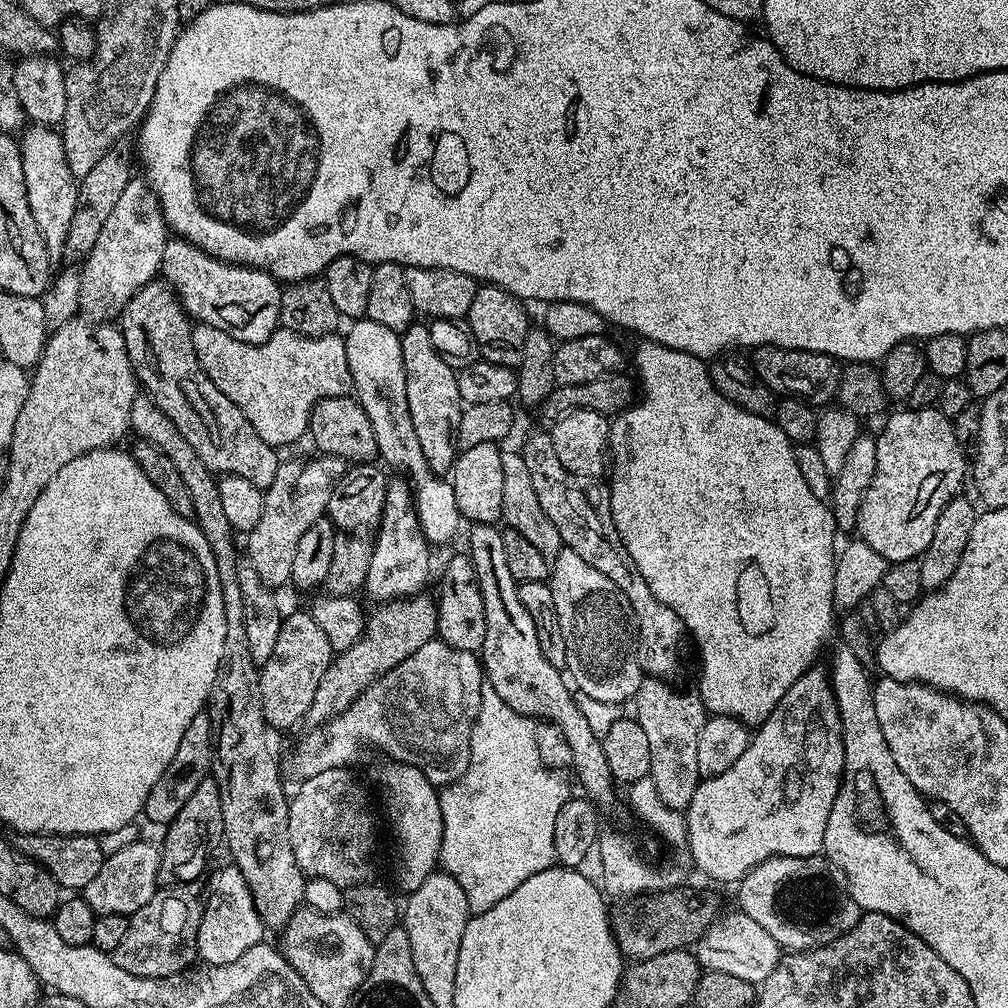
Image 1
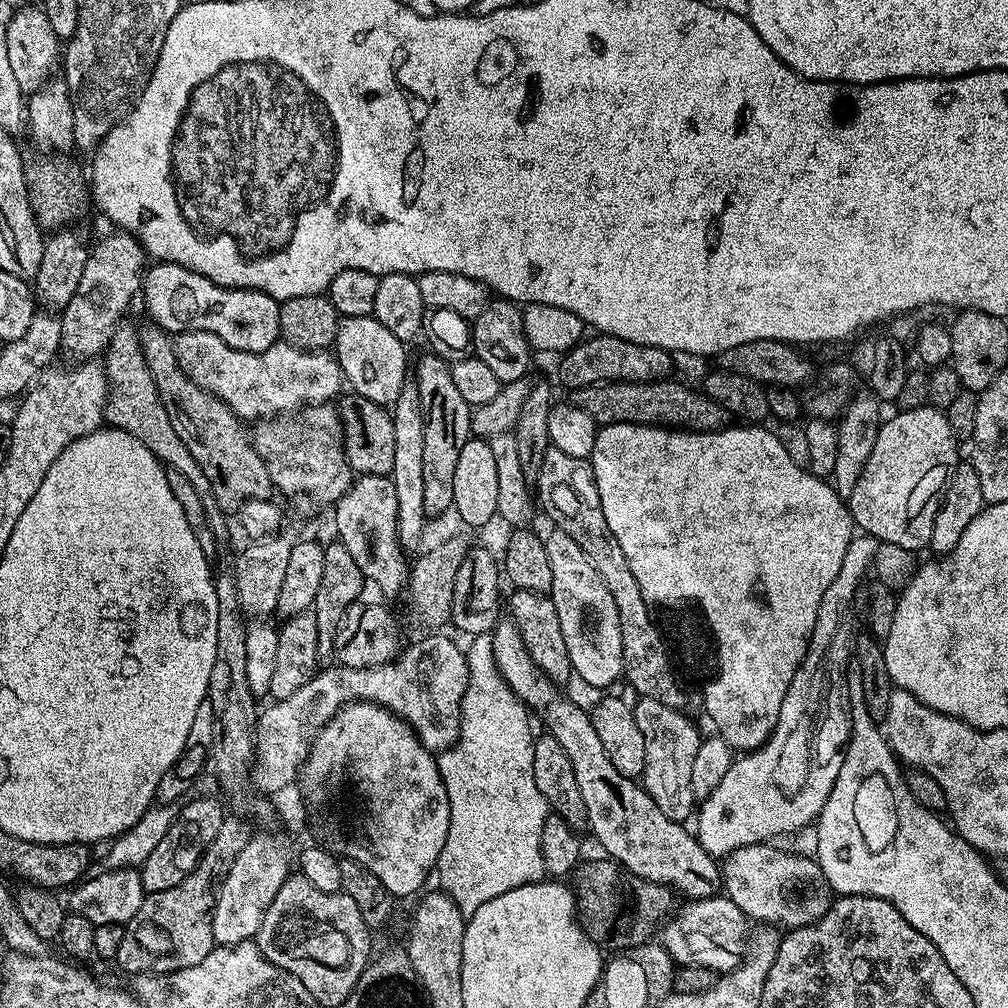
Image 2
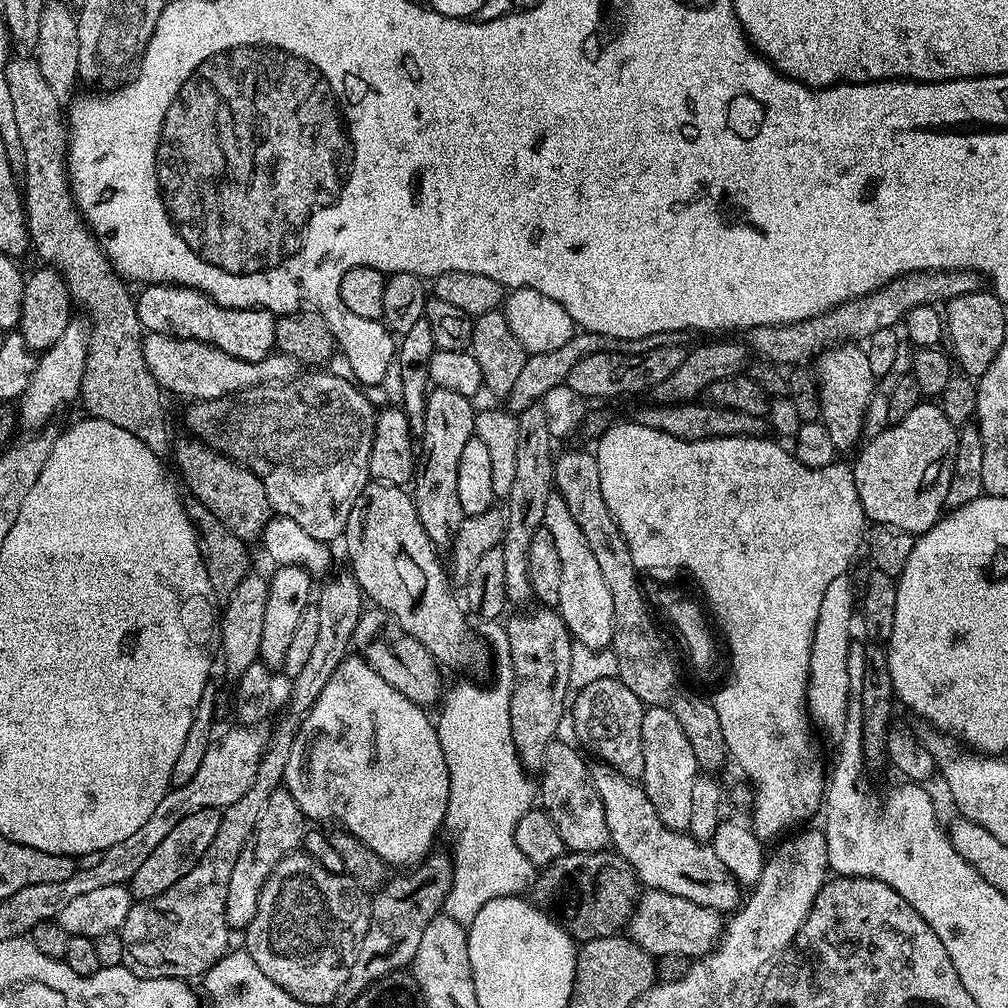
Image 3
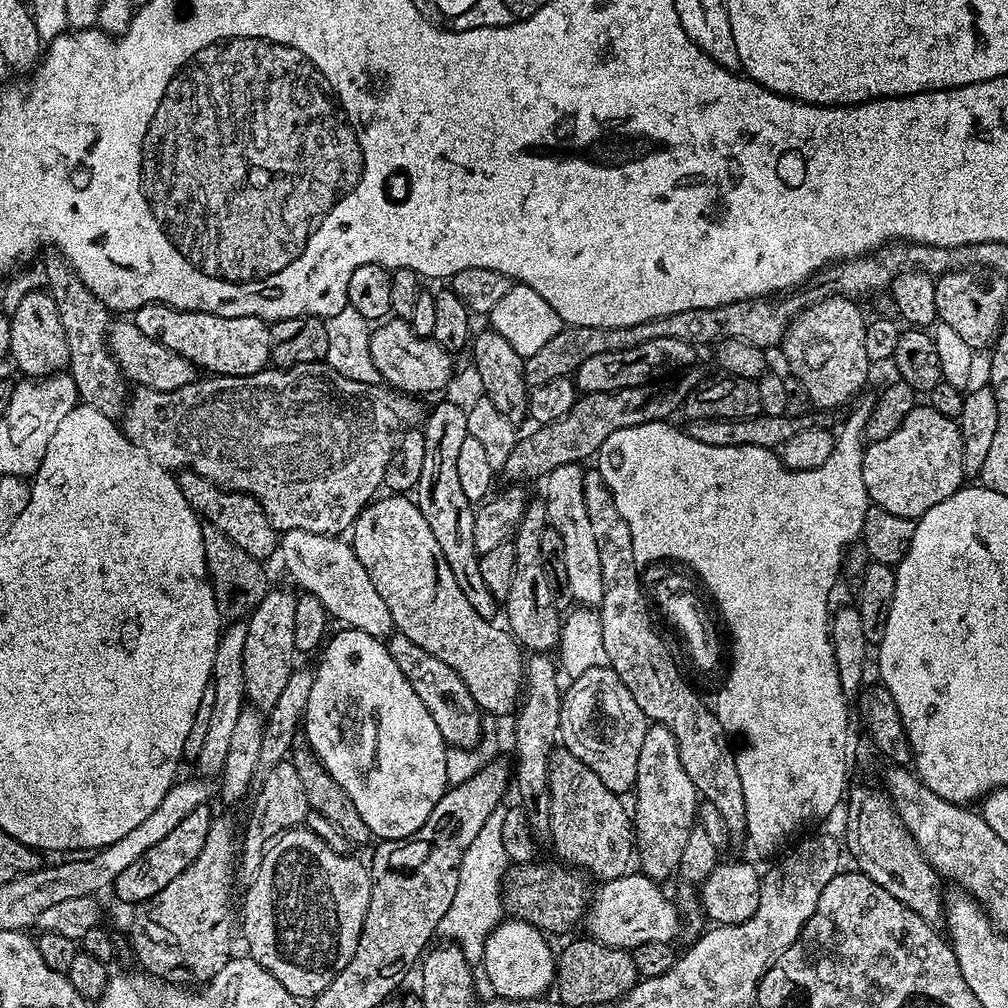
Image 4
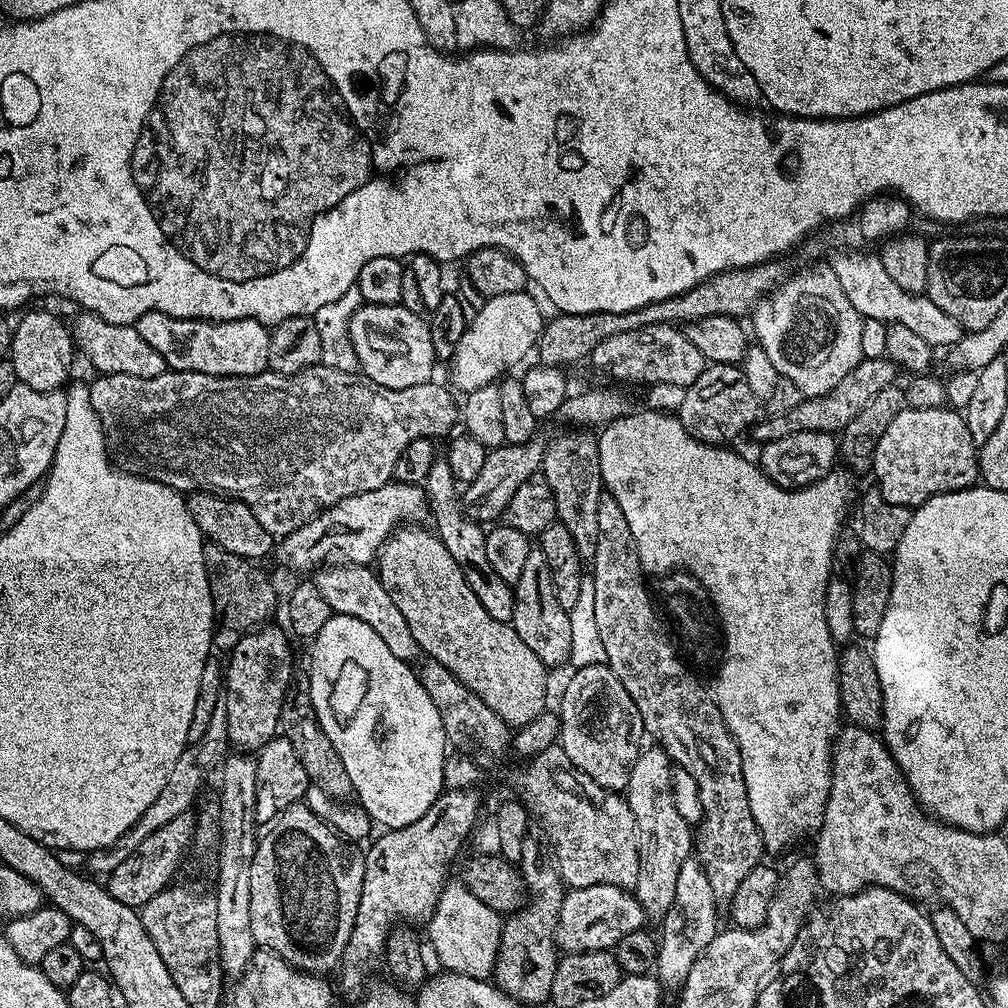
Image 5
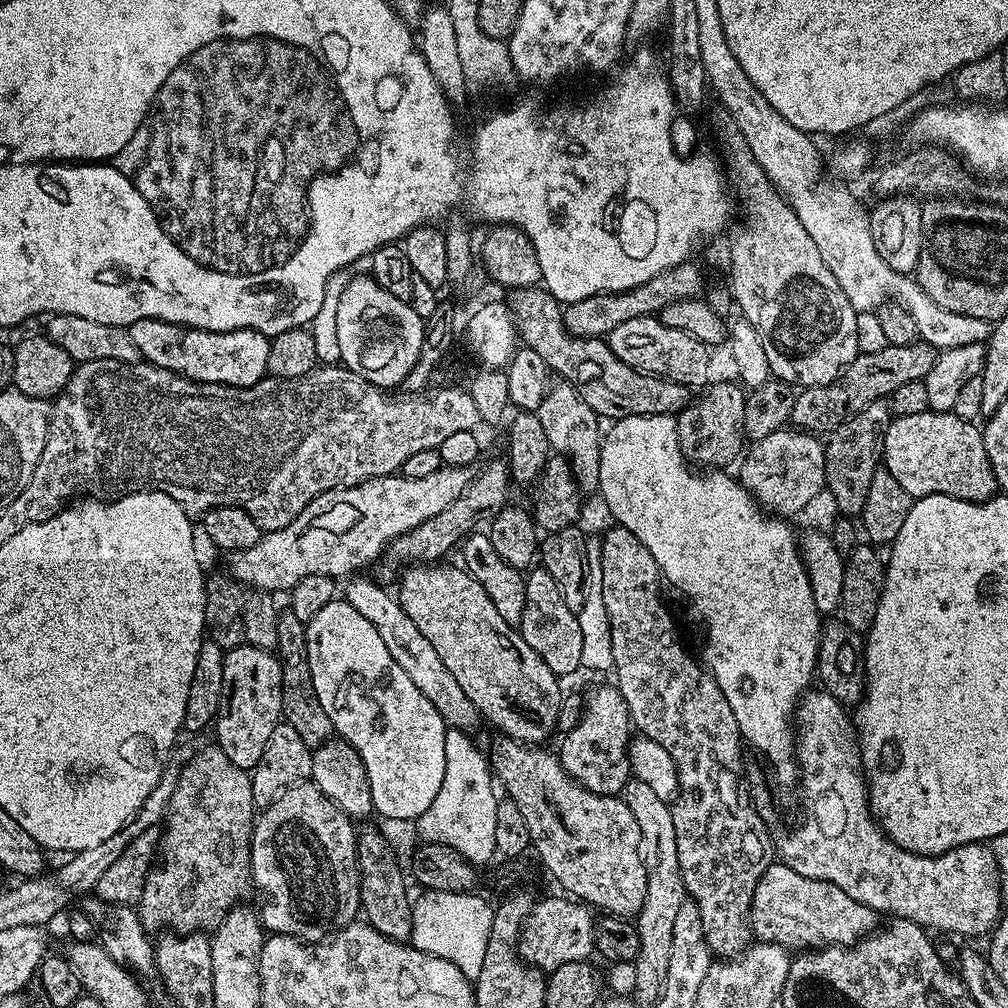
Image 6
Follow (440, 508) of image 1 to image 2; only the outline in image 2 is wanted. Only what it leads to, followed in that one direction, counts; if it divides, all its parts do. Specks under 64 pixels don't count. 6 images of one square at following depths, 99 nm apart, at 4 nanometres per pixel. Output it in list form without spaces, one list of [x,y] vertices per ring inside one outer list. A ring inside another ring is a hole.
[[[345,316],[338,326],[334,355],[343,379],[355,395],[366,398],[381,406],[392,406],[399,396],[399,391],[406,381],[407,370],[410,370],[410,360],[404,353],[405,341],[394,338],[382,322],[373,320],[371,316]]]

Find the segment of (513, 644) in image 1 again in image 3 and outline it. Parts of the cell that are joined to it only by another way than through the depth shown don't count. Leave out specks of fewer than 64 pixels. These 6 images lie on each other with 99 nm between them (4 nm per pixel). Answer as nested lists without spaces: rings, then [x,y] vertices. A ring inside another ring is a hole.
[[[606,763],[593,765],[590,768],[592,785],[604,807],[611,847],[633,868],[637,881],[645,889],[662,890],[678,898],[695,900],[721,914],[731,913],[741,903],[742,888],[726,866],[717,863],[715,854],[711,850],[705,851],[696,868],[696,851],[702,848],[701,841],[687,832],[675,832],[666,827],[662,818],[658,818],[658,810],[654,810],[654,802],[650,802],[635,779],[614,771]]]

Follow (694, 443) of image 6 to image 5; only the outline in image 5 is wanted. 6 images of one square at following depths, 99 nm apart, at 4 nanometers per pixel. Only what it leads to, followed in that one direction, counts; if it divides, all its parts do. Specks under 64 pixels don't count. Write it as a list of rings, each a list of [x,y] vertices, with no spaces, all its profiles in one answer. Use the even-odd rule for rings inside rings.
[[[708,364],[704,372],[695,382],[683,389],[678,415],[682,426],[693,436],[695,440],[701,440],[704,444],[717,446],[727,445],[728,440],[740,436],[749,431],[761,415],[762,401],[756,397],[754,390],[750,390],[750,382],[746,382],[743,367],[734,364]]]

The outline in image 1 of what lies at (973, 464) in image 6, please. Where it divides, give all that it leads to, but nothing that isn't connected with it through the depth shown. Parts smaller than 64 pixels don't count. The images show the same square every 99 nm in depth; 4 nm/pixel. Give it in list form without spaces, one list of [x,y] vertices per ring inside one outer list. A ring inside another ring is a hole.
[[[936,406],[908,408],[903,411],[894,413],[876,436],[878,466],[874,482],[870,482],[862,498],[855,526],[859,539],[865,540],[870,550],[878,550],[884,560],[893,564],[915,560],[926,550],[926,546],[930,546],[930,538],[934,538],[934,525],[938,523],[938,514],[942,514],[953,496],[961,491],[960,483],[966,480],[965,449],[954,434],[952,420],[942,415]]]

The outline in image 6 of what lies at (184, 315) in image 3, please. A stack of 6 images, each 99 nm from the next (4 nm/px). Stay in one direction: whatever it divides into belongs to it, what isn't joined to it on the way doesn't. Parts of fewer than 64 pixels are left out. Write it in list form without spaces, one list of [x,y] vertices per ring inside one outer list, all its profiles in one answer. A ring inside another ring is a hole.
[[[142,318],[127,327],[134,346],[147,363],[185,376],[199,384],[225,384],[235,388],[254,386],[265,379],[270,358],[270,340],[253,328],[233,332],[207,332],[201,328],[185,328],[165,320]]]

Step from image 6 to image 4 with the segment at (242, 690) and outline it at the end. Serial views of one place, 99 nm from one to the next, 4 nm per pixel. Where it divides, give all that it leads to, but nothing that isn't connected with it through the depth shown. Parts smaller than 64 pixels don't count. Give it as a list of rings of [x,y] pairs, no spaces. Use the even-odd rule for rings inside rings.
[[[273,587],[262,598],[262,602],[247,617],[248,633],[246,634],[246,646],[244,647],[244,694],[247,703],[251,707],[267,714],[278,698],[282,695],[282,690],[286,687],[286,682],[290,682],[290,674],[294,671],[292,664],[298,659],[298,653],[294,646],[294,606],[296,596],[293,593],[283,592],[282,589]]]

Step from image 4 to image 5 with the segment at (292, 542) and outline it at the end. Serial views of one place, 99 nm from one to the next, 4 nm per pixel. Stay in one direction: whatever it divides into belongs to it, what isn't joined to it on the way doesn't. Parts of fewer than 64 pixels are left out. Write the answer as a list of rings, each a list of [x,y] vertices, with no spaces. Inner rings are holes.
[[[337,564],[325,567],[320,574],[320,577],[315,577],[314,583],[318,590],[322,590],[322,598],[330,602],[335,615],[366,622],[366,626],[370,626],[370,630],[374,630],[374,634],[386,642],[387,648],[396,658],[412,662],[415,656],[421,655],[418,642],[414,642],[414,634],[410,634],[410,626],[406,626],[406,618],[402,618],[402,610],[394,606],[394,598],[386,594],[386,586],[382,586],[379,575],[371,567],[363,564]]]

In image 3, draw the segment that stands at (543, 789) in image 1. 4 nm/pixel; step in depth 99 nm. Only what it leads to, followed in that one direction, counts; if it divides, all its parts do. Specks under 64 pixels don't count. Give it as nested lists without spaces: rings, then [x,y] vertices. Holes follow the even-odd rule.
[[[500,622],[489,623],[487,628],[487,647],[491,651],[493,648],[497,656],[496,681],[492,688],[483,688],[480,684],[454,685],[452,693],[443,697],[444,709],[440,720],[435,721],[436,733],[445,750],[464,748],[456,757],[451,757],[448,770],[450,794],[444,824],[456,831],[456,856],[452,888],[444,900],[443,911],[465,926],[471,924],[478,910],[491,900],[527,893],[534,879],[532,863],[518,850],[518,842],[514,842],[518,818],[534,807],[534,784],[528,781],[529,773],[520,764],[512,741],[512,660],[508,634]]]

